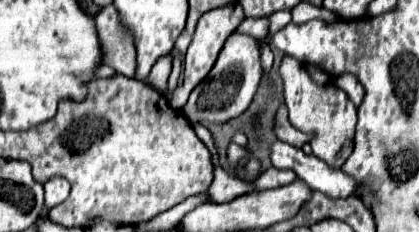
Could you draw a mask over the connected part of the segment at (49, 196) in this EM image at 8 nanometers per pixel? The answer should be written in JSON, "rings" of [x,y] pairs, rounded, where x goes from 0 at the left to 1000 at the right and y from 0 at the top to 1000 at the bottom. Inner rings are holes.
{"rings":[[[122,767],[107,784],[107,888],[126,897],[165,845],[165,784],[155,767]]]}

